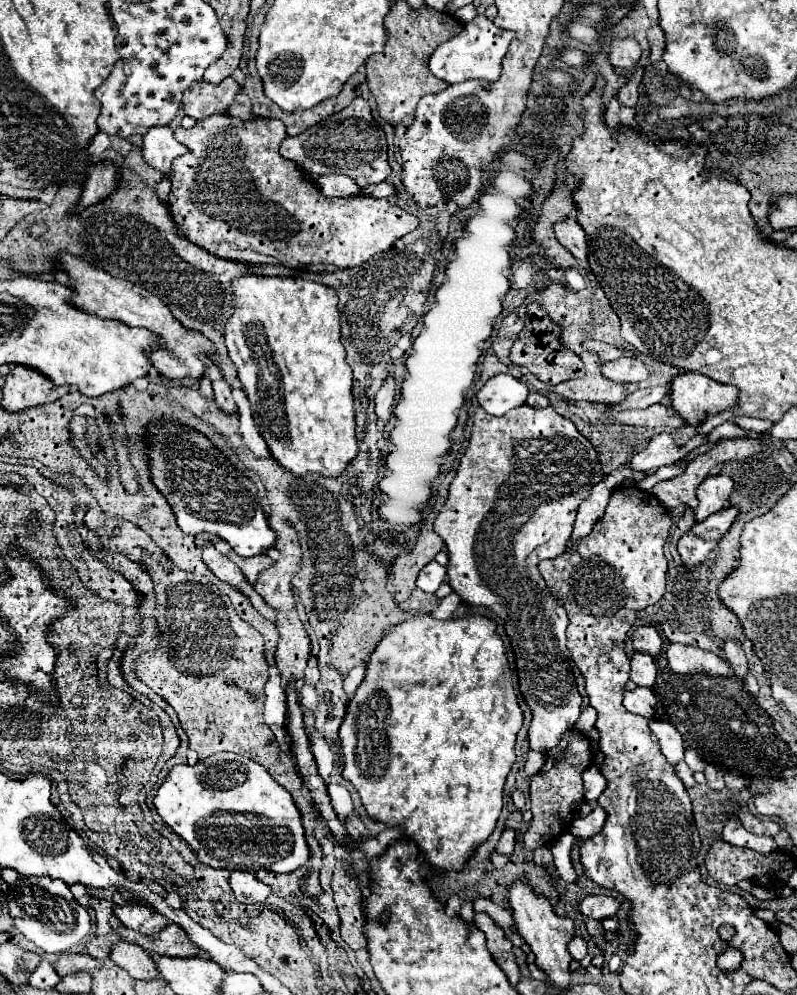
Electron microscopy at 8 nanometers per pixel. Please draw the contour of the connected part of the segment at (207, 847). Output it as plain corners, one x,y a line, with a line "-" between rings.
215,753
197,765
175,765
155,795
157,813
163,821
197,851
197,859
215,869
239,869
257,873
259,869
275,873
291,873
311,861
311,851
305,841
303,817
291,797
263,765
237,753

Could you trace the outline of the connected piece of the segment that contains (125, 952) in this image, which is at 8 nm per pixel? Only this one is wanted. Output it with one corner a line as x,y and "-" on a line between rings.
119,941
111,949
113,963
117,963
121,969
125,969
133,979
155,979
159,975
159,969
155,967
153,957
139,945

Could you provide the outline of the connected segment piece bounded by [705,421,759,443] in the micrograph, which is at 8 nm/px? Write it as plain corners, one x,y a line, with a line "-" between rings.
727,421
727,423
721,423
719,427
715,427
709,433
705,437
705,443
715,443
715,441
721,441
721,439
737,439
737,437
759,437
759,433
751,431
751,429
743,429
735,421

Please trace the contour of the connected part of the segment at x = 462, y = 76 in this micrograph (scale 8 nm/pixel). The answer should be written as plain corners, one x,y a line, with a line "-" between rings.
477,15
473,21
469,21
463,31
449,41
441,43
441,47
435,49
435,53
429,59
429,69
435,77
453,83
463,83
467,79
483,79
483,81
495,81
501,73
501,61
507,55
509,43
513,39
513,31
505,31
495,27
493,21
489,21
485,15

